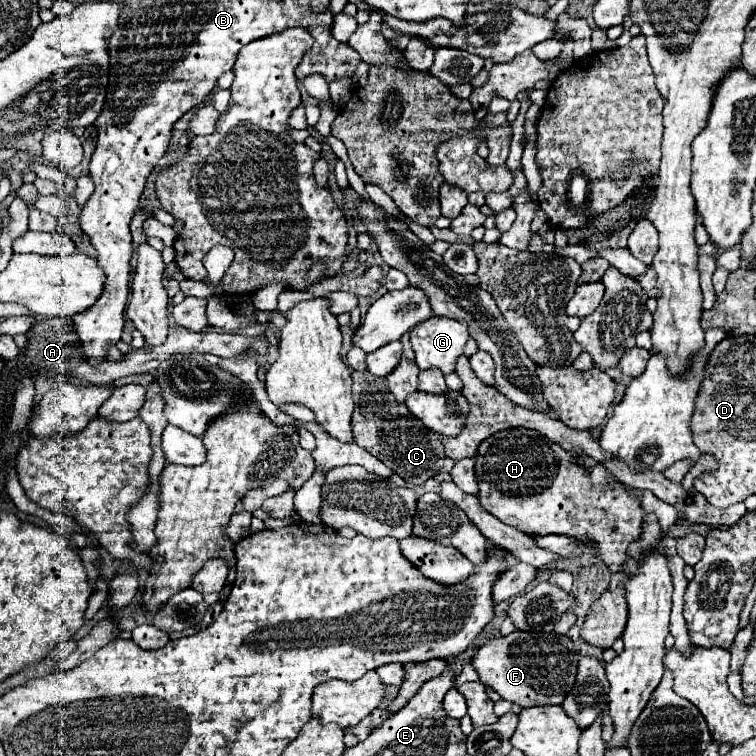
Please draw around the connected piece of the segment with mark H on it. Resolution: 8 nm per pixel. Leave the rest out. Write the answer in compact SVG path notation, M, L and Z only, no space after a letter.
M509 428L491 434L485 442L481 442L477 450L475 474L479 484L477 498L483 510L497 516L503 524L531 536L565 534L575 540L593 540L597 544L597 556L613 572L619 572L629 544L635 542L641 534L645 514L641 510L637 492L625 490L621 482L613 480L603 466L595 466L591 474L581 470L569 452L565 452L559 444L551 442L535 430Z

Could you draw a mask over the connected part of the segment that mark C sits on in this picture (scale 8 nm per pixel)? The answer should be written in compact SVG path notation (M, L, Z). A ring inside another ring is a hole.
M351 372L353 376L353 396L355 396L355 412L353 412L353 438L355 444L365 448L369 454L385 462L395 474L405 478L411 484L423 484L425 480L439 474L443 466L443 444L441 438L425 428L405 404L397 404L393 394L385 388L385 382L369 372Z

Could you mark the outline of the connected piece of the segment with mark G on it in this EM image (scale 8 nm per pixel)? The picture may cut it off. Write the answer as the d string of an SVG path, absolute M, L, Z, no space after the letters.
M431 316L427 322L413 326L409 338L421 370L437 368L443 374L449 374L455 370L455 362L463 354L469 332L453 318Z

